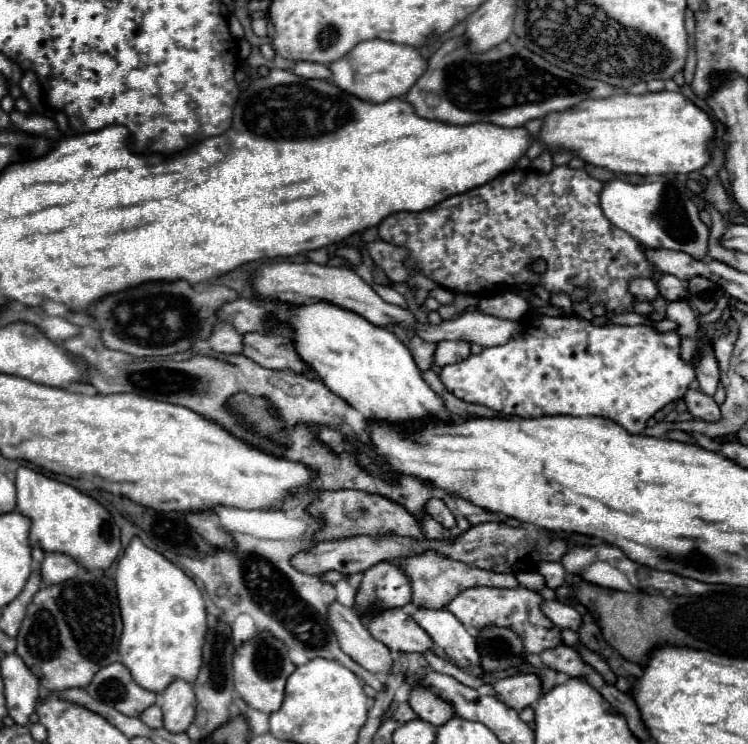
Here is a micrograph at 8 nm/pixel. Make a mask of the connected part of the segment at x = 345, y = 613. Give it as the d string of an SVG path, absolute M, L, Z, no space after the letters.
M333 603L329 609L331 629L335 629L339 647L361 667L371 673L391 673L393 657L391 651L375 641L367 627L359 621L359 615L351 607Z

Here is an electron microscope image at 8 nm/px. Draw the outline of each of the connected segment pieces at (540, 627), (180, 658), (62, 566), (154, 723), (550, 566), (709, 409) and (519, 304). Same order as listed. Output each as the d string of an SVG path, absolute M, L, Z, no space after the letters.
M471 587L459 593L451 603L449 611L465 625L465 627L507 627L513 629L519 639L523 641L525 653L539 655L545 649L553 649L563 643L561 639L561 629L543 615L541 611L543 597L537 591L525 589L525 587L515 587L515 589L497 589L497 587Z
M133 537L117 563L115 585L123 617L119 655L135 681L153 693L161 693L175 677L193 683L199 673L199 649L210 627L203 595L193 579Z
M47 553L41 563L41 575L45 585L67 581L79 571L79 563L65 553Z
M151 705L149 709L145 709L141 713L141 721L149 727L163 727L163 713L161 713L159 705Z
M543 563L539 565L539 573L545 577L547 587L557 589L565 583L565 569L561 563Z
M689 389L685 393L685 403L689 407L689 411L703 421L719 421L721 419L721 409L719 405L713 401L713 397L701 393L701 391L693 391Z
M499 293L495 297L487 297L487 299L481 299L479 305L477 305L479 311L483 313L491 313L499 319L511 319L511 321L519 321L529 305L523 297L515 295L515 293Z

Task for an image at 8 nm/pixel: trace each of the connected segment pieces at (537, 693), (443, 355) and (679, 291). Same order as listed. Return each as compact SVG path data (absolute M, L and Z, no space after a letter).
M517 673L493 683L493 693L505 705L521 711L541 697L541 679L535 673Z
M441 341L435 351L435 365L445 367L451 363L459 363L471 355L469 341Z
M663 275L657 281L659 293L667 299L667 301L679 301L679 299L687 299L687 287L681 279L677 279L675 275Z

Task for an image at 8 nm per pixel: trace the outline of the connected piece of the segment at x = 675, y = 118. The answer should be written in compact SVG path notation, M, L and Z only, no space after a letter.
M659 91L645 95L619 93L603 101L583 101L583 105L577 105L575 109L547 115L543 129L539 133L539 141L545 143L551 151L569 149L591 165L605 167L615 173L637 173L643 177L667 173L691 173L703 169L711 161L713 139L715 139L715 123L703 109L699 109L693 101L689 101L685 95L677 91Z

